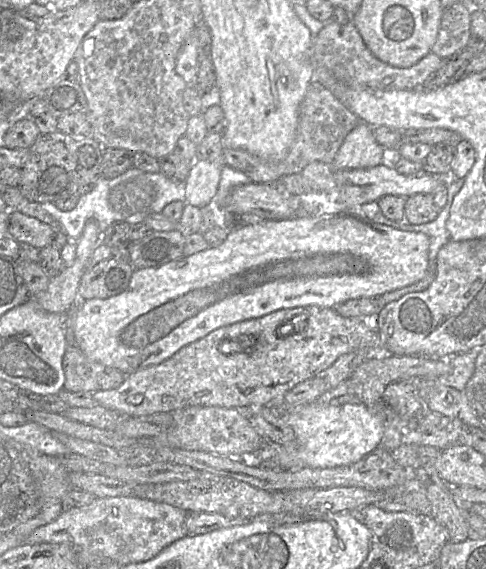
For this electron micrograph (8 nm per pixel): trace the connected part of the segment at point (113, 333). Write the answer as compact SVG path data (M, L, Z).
M330 199L328 213L318 216L298 216L283 220L263 220L258 224L240 224L229 228L226 240L218 247L209 247L188 257L181 257L161 266L135 269L126 290L107 299L90 299L79 301L73 307L73 334L77 346L85 356L95 362L110 366L130 375L138 370L160 364L182 347L191 344L210 332L223 326L244 320L255 319L281 309L301 306L318 306L333 308L341 303L356 298L376 298L420 281L429 266L429 237L421 232L402 231L379 224L367 217L360 205L347 205Z

